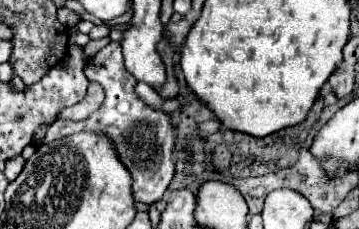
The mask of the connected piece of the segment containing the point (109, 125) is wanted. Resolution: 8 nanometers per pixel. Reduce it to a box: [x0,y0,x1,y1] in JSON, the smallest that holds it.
[45,42,175,204]

